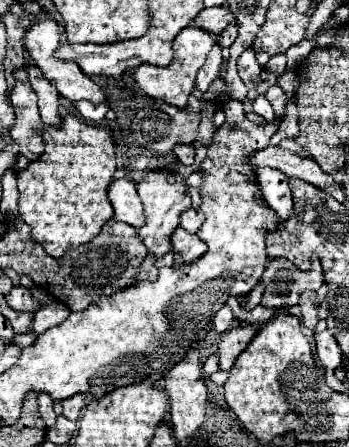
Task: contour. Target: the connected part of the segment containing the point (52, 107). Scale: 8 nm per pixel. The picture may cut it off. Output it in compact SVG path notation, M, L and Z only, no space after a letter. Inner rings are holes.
M27 65L25 71L29 73L29 81L31 87L35 89L37 97L39 97L39 111L41 111L41 119L45 125L55 125L61 117L61 99L59 93L55 89L55 85L51 85L41 69L37 69L35 65Z

